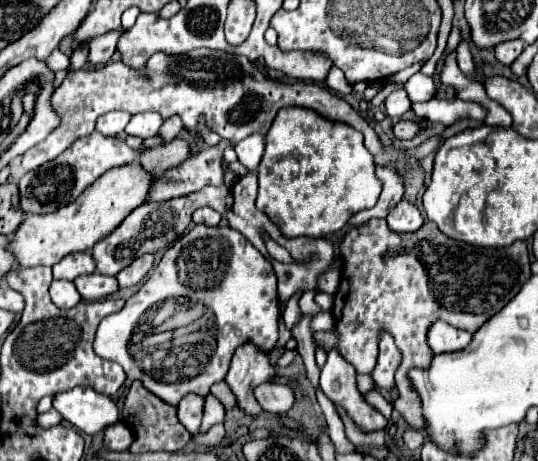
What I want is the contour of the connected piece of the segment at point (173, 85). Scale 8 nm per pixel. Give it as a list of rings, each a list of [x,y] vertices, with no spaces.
[[[197,48],[189,54],[157,52],[147,60],[145,74],[131,70],[123,62],[111,62],[95,70],[69,72],[63,84],[51,96],[51,104],[53,110],[61,116],[61,124],[41,144],[23,154],[25,172],[51,162],[77,138],[89,136],[95,128],[95,120],[109,110],[123,110],[129,114],[159,112],[163,120],[179,116],[183,128],[189,132],[199,132],[199,122],[203,120],[209,130],[217,132],[223,140],[229,142],[229,146],[235,146],[239,140],[253,132],[261,132],[265,136],[281,108],[303,106],[315,110],[329,120],[347,122],[349,126],[359,130],[365,136],[365,148],[373,156],[383,150],[375,130],[353,110],[353,106],[349,106],[343,98],[331,94],[325,86],[311,82],[287,84],[271,80],[263,76],[257,70],[255,62],[251,62],[249,58],[207,48]]]

